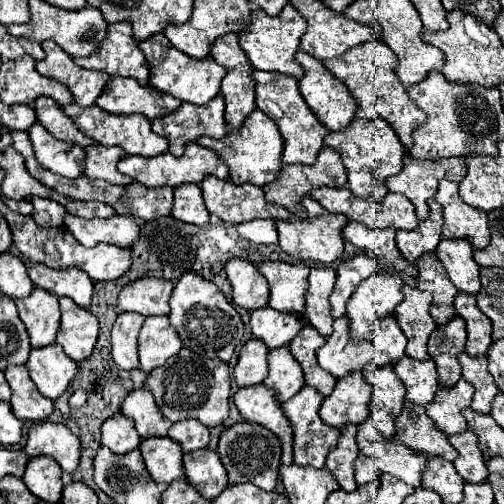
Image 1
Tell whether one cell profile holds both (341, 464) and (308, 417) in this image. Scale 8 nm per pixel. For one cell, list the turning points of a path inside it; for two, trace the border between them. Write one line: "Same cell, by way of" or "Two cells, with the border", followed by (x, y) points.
Two cells, with the border (325, 466), (326, 457), (328, 457), (328, 453), (330, 453), (330, 451), (333, 451), (336, 448), (336, 445), (338, 444), (340, 430)

